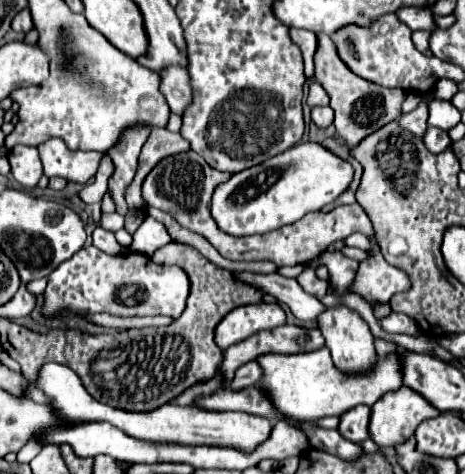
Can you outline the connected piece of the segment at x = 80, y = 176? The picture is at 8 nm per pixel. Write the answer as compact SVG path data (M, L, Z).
M56 137L38 145L38 151L40 151L40 159L44 165L46 177L64 177L74 183L86 183L88 177L94 177L100 161L104 157L104 153L98 153L98 151L72 151L66 147L66 143L62 139L56 139Z

